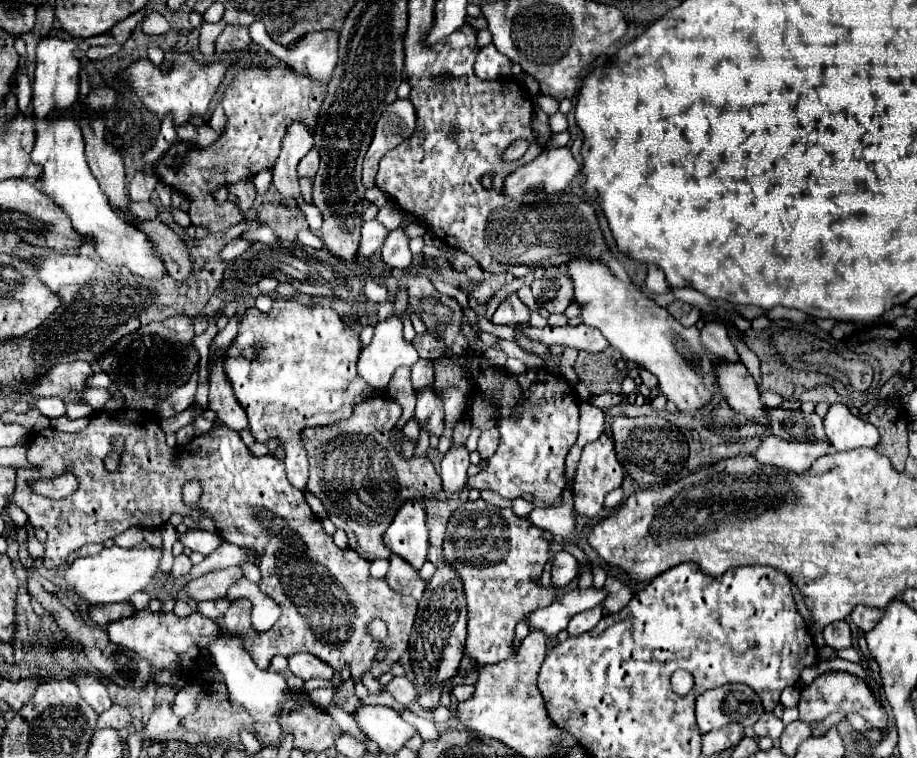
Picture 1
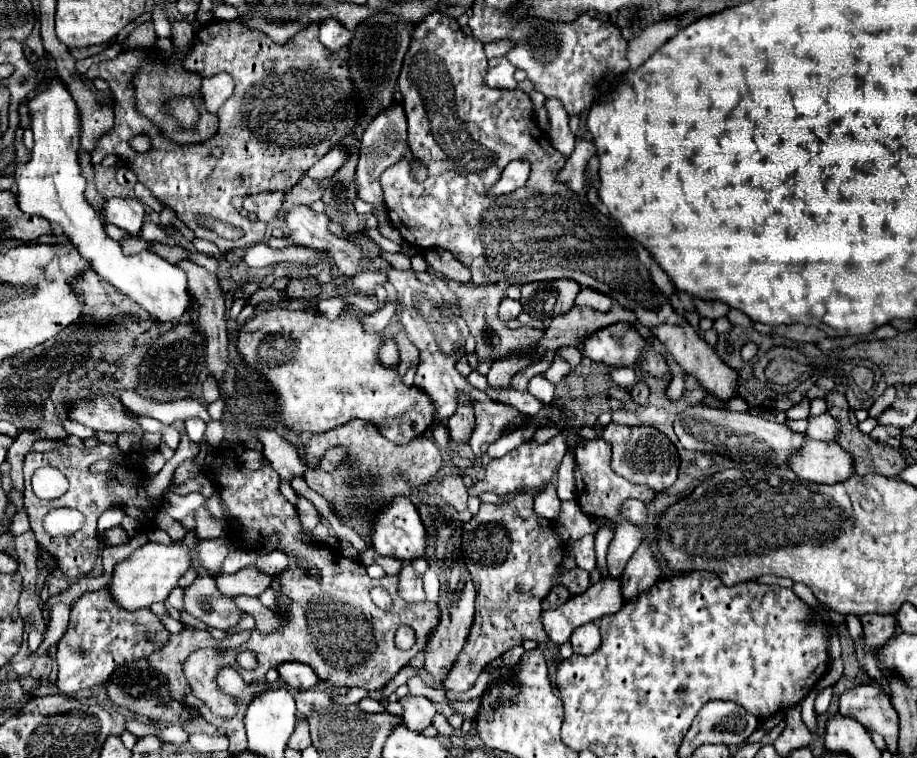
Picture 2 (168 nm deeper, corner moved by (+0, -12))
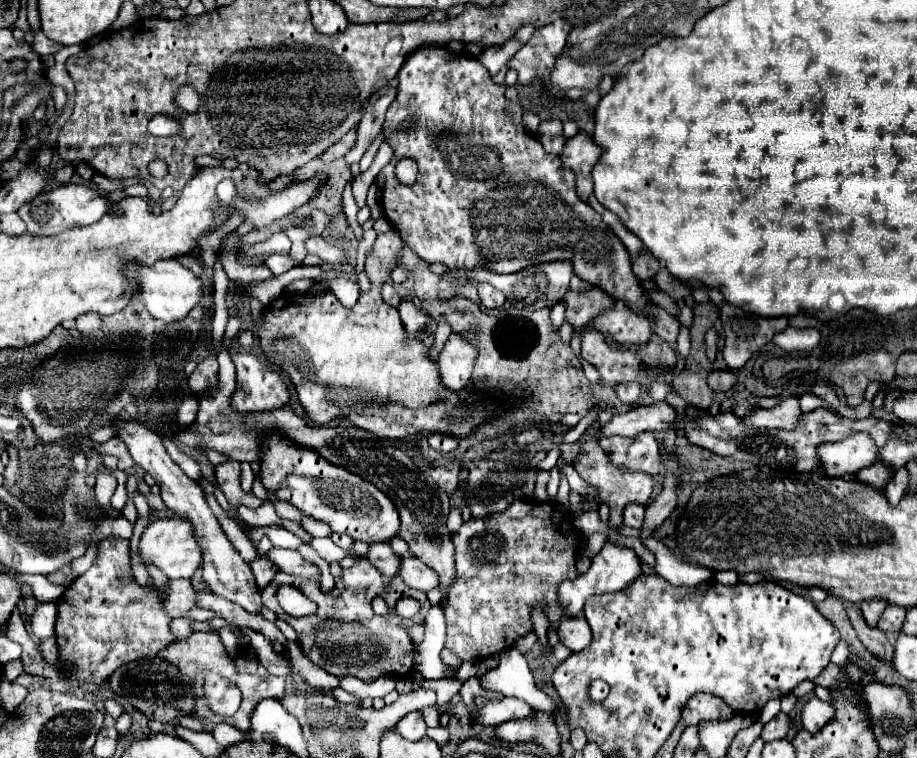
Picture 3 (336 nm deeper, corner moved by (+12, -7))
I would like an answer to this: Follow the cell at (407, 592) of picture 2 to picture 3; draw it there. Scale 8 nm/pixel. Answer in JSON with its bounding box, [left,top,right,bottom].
[398,557,438,591]

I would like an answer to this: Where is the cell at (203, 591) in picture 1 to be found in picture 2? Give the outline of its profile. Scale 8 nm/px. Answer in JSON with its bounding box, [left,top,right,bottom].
[218,566,272,598]

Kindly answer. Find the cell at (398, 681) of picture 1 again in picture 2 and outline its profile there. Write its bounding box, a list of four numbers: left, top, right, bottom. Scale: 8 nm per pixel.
[400,696,436,732]

